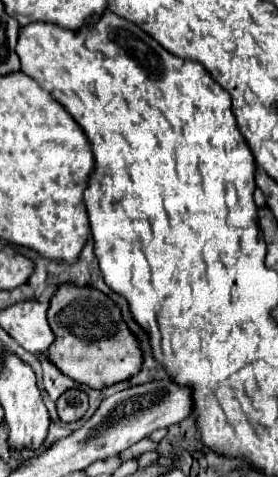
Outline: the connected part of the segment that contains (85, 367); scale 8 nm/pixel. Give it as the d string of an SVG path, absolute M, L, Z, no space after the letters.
M73 283L59 285L49 303L47 319L55 333L55 343L49 347L49 357L77 383L103 389L119 381L127 381L141 371L143 351L137 337L123 321L121 309L95 287L77 287Z

